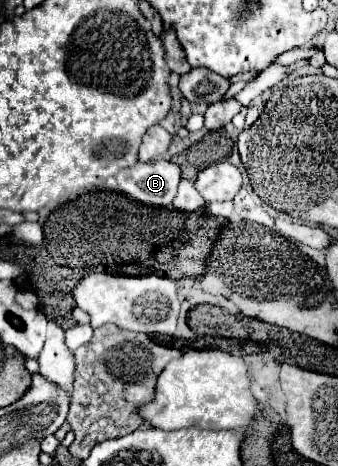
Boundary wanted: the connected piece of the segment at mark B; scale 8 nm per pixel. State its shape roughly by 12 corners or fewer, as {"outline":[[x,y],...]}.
{"outline":[[160,159],[116,175],[118,189],[144,205],[168,207],[180,167]]}

